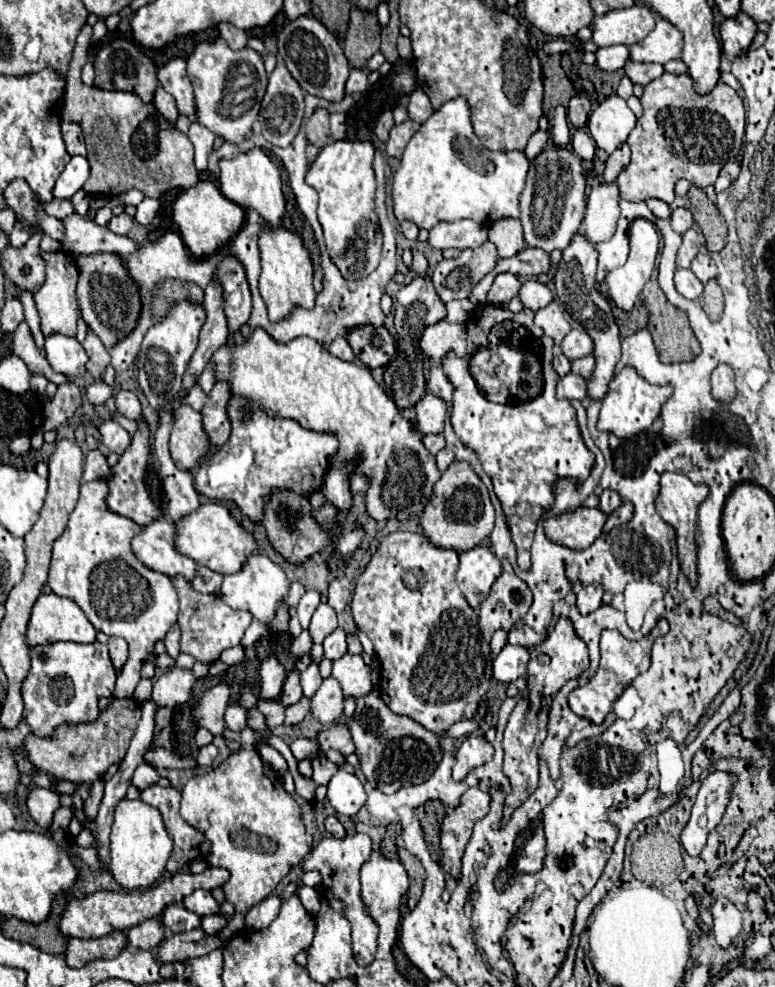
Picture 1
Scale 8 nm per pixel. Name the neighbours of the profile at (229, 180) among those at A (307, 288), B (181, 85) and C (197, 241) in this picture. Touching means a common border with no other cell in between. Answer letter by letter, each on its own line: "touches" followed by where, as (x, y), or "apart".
A: touches (273, 224)
B: apart
C: touches (229, 198)

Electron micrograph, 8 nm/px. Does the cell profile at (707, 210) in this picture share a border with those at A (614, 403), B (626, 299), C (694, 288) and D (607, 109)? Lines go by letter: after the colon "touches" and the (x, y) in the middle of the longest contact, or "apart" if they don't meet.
A: apart
B: apart
C: apart
D: apart

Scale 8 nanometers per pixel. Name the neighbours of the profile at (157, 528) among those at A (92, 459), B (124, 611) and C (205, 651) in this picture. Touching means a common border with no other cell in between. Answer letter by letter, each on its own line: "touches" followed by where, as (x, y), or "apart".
A: apart
B: touches (141, 561)
C: touches (183, 576)

